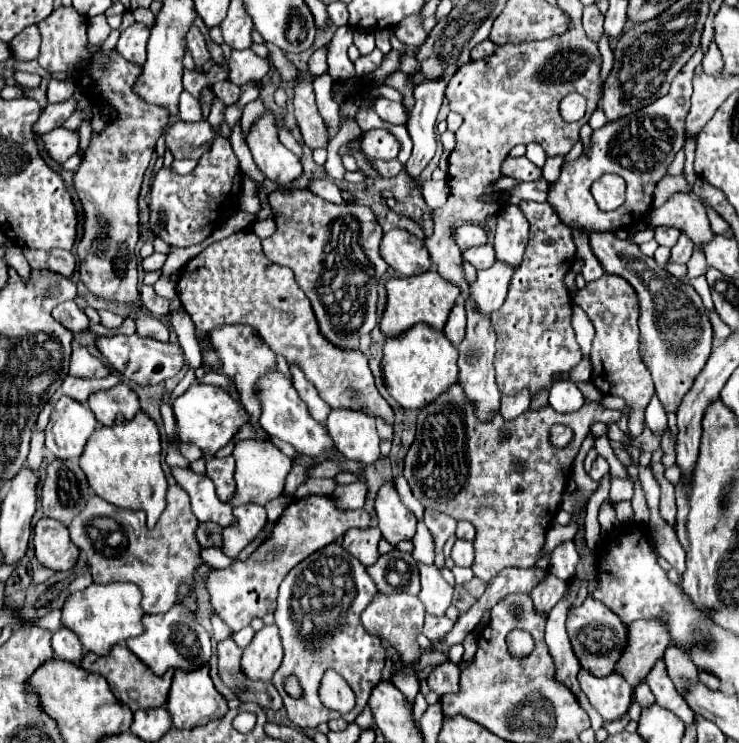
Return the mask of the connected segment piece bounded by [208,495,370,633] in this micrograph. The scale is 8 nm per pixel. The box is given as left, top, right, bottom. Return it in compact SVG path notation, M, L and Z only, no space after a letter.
M308 495L292 501L284 515L276 521L272 537L264 541L264 545L260 545L246 561L234 561L228 569L216 569L210 573L208 591L214 611L224 623L230 625L234 633L242 627L248 627L254 617L262 619L266 613L274 613L280 581L284 581L292 567L304 561L310 553L326 547L332 541L338 541L338 537L342 537L350 527L368 525L370 515L364 509L340 511L330 497Z

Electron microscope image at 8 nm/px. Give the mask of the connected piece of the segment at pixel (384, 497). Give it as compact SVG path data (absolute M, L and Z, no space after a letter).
M392 481L384 483L376 497L376 515L378 515L378 527L382 531L382 537L390 545L398 545L404 539L412 539L416 533L416 517L412 511L404 507L400 501Z

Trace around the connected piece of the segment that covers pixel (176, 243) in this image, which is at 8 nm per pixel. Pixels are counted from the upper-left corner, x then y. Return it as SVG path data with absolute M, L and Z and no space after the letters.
M216 135L214 145L204 153L188 175L178 175L170 167L162 167L150 187L150 229L172 247L190 247L202 243L224 219L238 211L242 191L242 173L238 157L230 141Z

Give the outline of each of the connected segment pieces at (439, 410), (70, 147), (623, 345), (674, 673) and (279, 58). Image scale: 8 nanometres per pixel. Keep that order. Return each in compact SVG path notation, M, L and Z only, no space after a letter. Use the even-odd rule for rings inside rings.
M456 383L428 407L418 411L416 441L412 443L406 455L404 477L414 497L426 509L442 511L454 519L466 519L476 527L474 539L476 557L472 571L478 579L488 583L506 567L532 567L540 559L548 525L560 509L560 497L570 477L572 461L582 441L586 439L588 429L596 421L620 421L620 419L622 411L604 409L600 403L584 403L574 413L556 413L550 407L542 407L538 411L528 409L510 423L504 423L500 413L490 423L480 423L462 387ZM556 423L568 425L574 431L574 441L566 449L556 449L548 441L548 431Z
M58 127L50 133L46 133L42 137L46 153L56 161L56 163L64 163L66 159L70 159L76 149L78 149L78 133L76 131L68 131L64 127Z
M602 275L600 279L586 283L584 289L574 293L574 305L582 307L596 327L596 337L592 343L592 383L604 395L618 395L626 399L630 409L628 429L632 437L638 437L644 427L644 411L654 395L652 377L638 353L638 297L628 281L622 281L616 275Z
M670 645L664 653L664 661L668 665L668 675L680 693L684 693L684 687L688 683L698 681L698 669L696 669L696 665L692 665L688 651L684 651L676 645Z
M264 43L268 49L270 49L270 57L272 57L272 61L274 61L274 65L278 67L278 71L280 71L280 77L284 79L284 81L290 81L290 79L296 79L298 77L298 71L296 71L296 67L284 57L284 53L276 47L276 45L272 45L272 43Z

